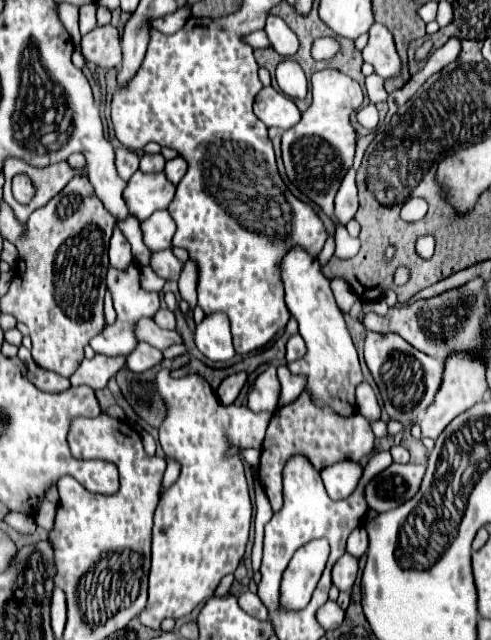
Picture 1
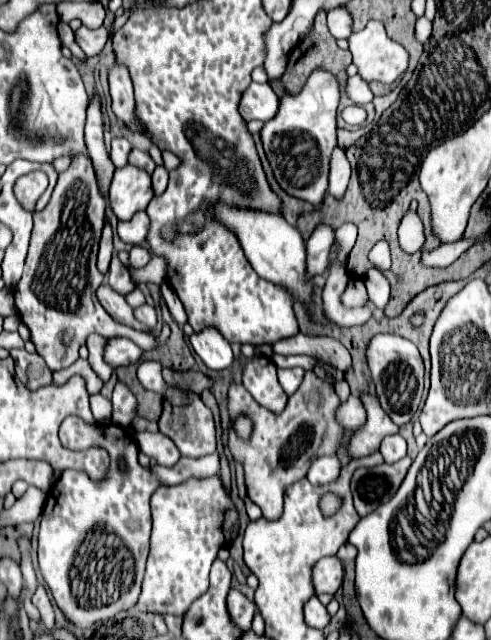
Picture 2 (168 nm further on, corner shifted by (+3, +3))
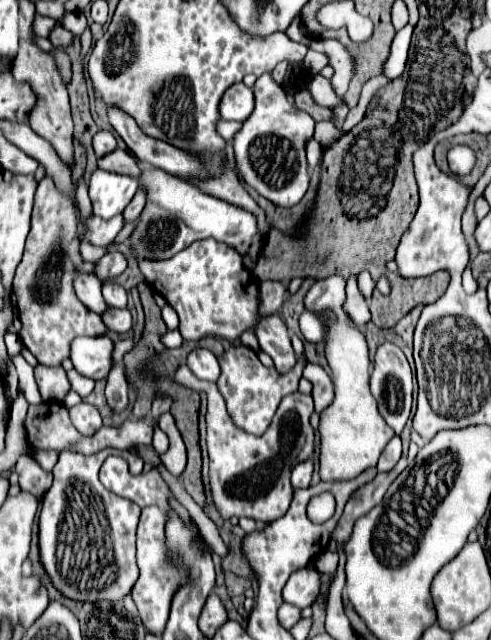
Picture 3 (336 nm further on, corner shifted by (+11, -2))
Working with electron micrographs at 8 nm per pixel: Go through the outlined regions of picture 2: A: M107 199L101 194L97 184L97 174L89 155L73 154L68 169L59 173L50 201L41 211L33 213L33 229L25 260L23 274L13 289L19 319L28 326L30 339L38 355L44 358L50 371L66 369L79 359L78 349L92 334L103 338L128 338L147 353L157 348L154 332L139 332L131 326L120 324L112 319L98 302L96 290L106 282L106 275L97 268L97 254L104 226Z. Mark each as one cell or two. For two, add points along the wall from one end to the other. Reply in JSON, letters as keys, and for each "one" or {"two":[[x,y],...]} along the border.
{"A":"one"}

